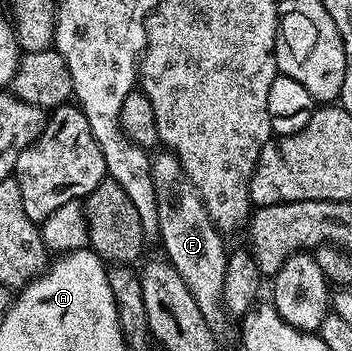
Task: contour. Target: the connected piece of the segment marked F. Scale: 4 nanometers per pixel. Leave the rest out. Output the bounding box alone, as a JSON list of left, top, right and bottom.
[151,150,229,334]

